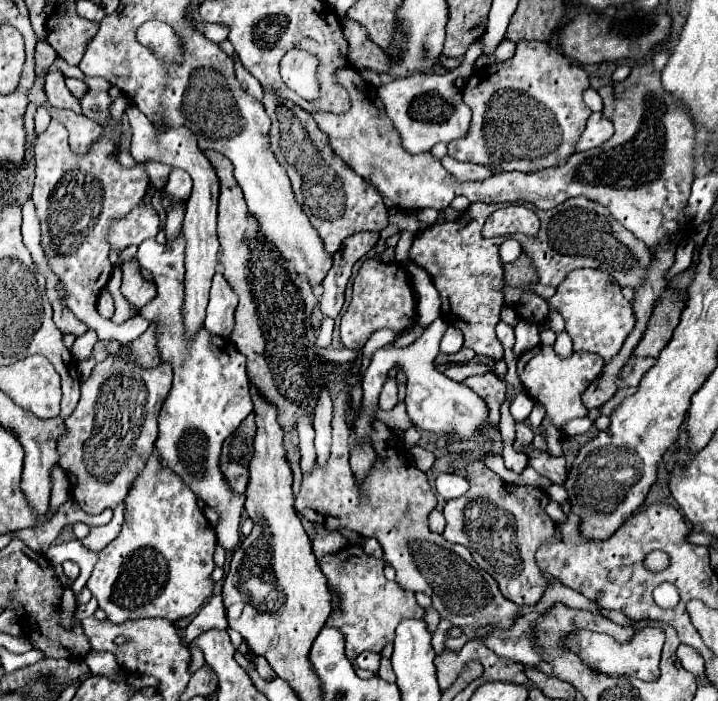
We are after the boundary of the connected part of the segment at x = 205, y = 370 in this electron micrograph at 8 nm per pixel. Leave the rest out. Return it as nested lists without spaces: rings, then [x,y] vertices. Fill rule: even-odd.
[[[183,233],[173,239],[167,241],[165,245],[159,245],[155,239],[147,239],[145,243],[139,245],[137,251],[137,261],[143,269],[151,271],[157,283],[157,297],[147,303],[139,313],[147,319],[147,321],[157,321],[157,337],[159,337],[159,351],[163,361],[169,361],[173,365],[173,387],[169,397],[163,403],[161,415],[159,415],[159,437],[157,437],[157,449],[161,453],[161,459],[167,467],[173,467],[173,471],[185,481],[185,485],[195,491],[197,497],[201,497],[205,501],[205,505],[213,507],[219,515],[221,521],[215,527],[217,539],[219,543],[231,551],[237,547],[239,543],[239,525],[241,525],[241,513],[243,513],[243,503],[245,503],[245,495],[235,495],[225,477],[219,471],[219,455],[221,455],[221,445],[223,441],[241,425],[241,421],[253,411],[253,403],[251,403],[251,395],[249,395],[249,379],[247,379],[247,367],[245,367],[245,357],[233,347],[231,339],[217,339],[215,335],[211,335],[209,331],[201,329],[189,343],[179,337],[179,333],[183,333],[183,321],[181,321],[181,305],[183,305],[183,281],[185,281],[185,237]]]

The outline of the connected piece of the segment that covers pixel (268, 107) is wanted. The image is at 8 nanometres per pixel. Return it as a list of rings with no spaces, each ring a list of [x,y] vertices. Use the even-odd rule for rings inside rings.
[[[265,93],[261,99],[267,115],[273,121],[271,149],[275,159],[285,167],[297,203],[307,213],[311,225],[317,229],[323,247],[335,255],[345,237],[362,231],[382,231],[388,224],[389,209],[371,183],[361,179],[345,161],[333,155],[327,135],[317,129],[313,117],[289,99]]]

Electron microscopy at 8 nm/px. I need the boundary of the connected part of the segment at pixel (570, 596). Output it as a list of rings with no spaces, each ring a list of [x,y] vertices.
[[[542,571],[543,576],[548,581],[547,591],[545,591],[545,595],[539,599],[539,602],[534,606],[520,606],[521,615],[526,615],[531,612],[539,612],[543,613],[545,609],[549,609],[549,601],[553,601],[553,603],[565,603],[565,605],[569,605],[569,607],[577,607],[577,609],[589,609],[589,611],[595,611],[595,613],[599,613],[599,607],[593,603],[593,601],[589,601],[587,597],[583,597],[581,593],[577,593],[577,591],[573,591],[573,589],[569,589],[569,587],[565,587],[561,581],[555,579],[552,575],[548,574],[545,571]]]

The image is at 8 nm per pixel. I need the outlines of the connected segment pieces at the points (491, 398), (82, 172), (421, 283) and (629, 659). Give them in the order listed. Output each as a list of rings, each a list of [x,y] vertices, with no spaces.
[[[485,373],[477,377],[469,377],[463,381],[471,391],[475,391],[487,405],[489,409],[489,427],[495,427],[499,423],[499,407],[505,401],[507,395],[507,385],[495,375],[495,373]]]
[[[51,121],[47,131],[35,139],[35,187],[31,197],[41,219],[43,249],[51,269],[65,285],[65,305],[103,341],[117,339],[119,343],[129,343],[149,327],[141,315],[133,317],[129,325],[115,325],[101,317],[95,309],[97,295],[107,285],[113,271],[105,231],[109,229],[113,217],[129,213],[145,195],[149,185],[149,177],[145,173],[147,163],[137,163],[131,169],[119,165],[119,161],[113,157],[109,129],[87,155],[75,155],[69,149],[67,131],[57,121]]]
[[[407,263],[405,269],[413,279],[413,291],[417,295],[417,323],[427,327],[439,317],[439,293],[431,281],[431,275],[415,263]]]
[[[645,627],[639,629],[627,643],[619,643],[611,635],[591,633],[591,631],[577,631],[575,635],[569,635],[565,639],[565,645],[571,647],[585,665],[589,665],[597,673],[605,675],[627,675],[637,677],[641,681],[655,681],[659,677],[659,659],[661,649],[665,643],[665,631],[661,627]]]

